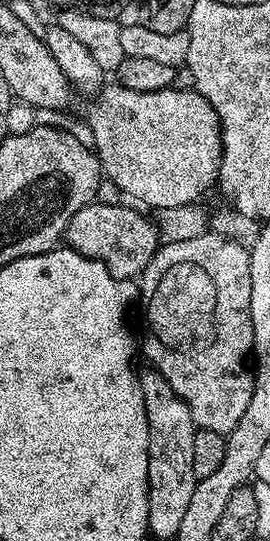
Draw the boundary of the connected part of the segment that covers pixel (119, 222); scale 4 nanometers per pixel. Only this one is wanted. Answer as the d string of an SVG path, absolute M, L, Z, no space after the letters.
M96 201L85 204L77 209L73 221L67 227L66 238L75 239L74 250L80 251L85 257L106 263L114 279L131 281L142 276L151 258L159 252L161 242L156 220L151 217L146 219L142 210L127 206L131 205L103 205Z

